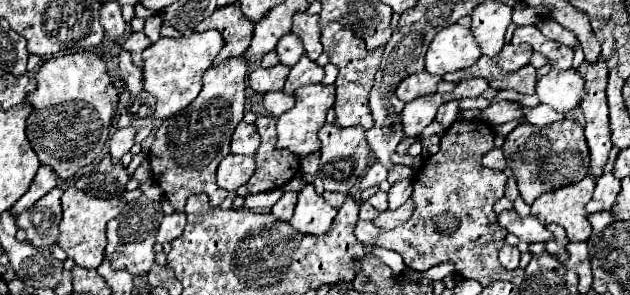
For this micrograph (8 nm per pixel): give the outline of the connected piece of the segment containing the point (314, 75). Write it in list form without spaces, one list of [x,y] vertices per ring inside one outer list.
[[[306,54],[300,58],[298,64],[294,64],[290,68],[290,74],[286,78],[286,84],[282,88],[282,92],[292,94],[296,88],[306,86],[306,84],[316,84],[322,82],[324,78],[324,68],[320,68],[314,60],[310,60]]]

